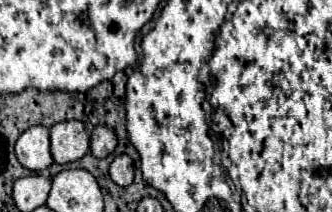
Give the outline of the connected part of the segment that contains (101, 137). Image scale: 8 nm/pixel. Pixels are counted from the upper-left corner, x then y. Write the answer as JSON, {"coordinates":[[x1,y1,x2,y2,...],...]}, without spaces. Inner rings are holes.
{"coordinates":[[95,126,93,134,91,134,91,154,95,154,97,158,107,158,117,146,117,136,113,132,113,128,109,126]]}

